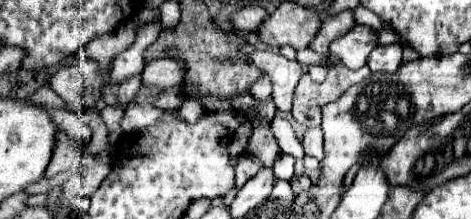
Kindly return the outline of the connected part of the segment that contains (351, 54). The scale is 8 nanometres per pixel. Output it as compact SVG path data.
M355 25L339 39L331 41L331 55L337 57L349 69L361 69L367 65L369 53L379 47L377 33L367 25Z

